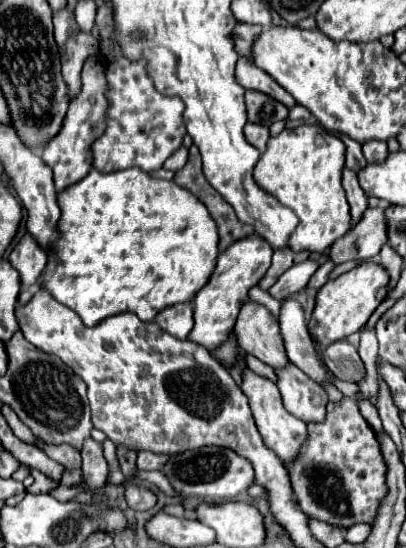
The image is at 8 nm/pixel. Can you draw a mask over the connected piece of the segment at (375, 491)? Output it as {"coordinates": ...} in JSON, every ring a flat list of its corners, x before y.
{"coordinates":[[344,397,340,403,328,403,328,413,324,423,308,425,308,443,302,447,302,455,296,463,288,467,288,475,292,481,294,495,298,497,300,509,306,515,318,517,324,523,338,527,352,527,356,523,372,523,376,517,376,507,380,499,386,495,386,463,380,455,380,443,376,439,374,429,366,423,366,419,358,411,356,399]]}

